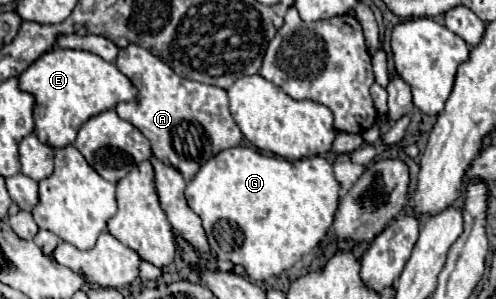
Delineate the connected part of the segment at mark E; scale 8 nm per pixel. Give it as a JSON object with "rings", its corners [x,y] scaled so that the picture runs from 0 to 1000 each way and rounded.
{"rings":[[[109,161],[85,181],[40,247],[36,268],[40,301],[73,321],[69,441],[77,448],[77,468],[101,495],[133,495],[137,482],[149,482],[161,421],[177,395],[226,368],[238,341],[266,334],[278,314],[274,288],[234,227],[234,214],[206,201],[185,174],[137,161]]]}

